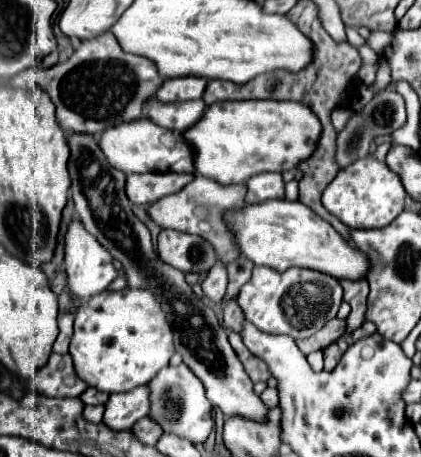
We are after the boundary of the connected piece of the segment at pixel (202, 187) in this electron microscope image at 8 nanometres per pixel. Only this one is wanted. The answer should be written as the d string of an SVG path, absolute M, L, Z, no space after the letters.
M196 175L194 183L188 183L182 191L168 195L168 197L162 197L154 205L150 205L148 217L156 225L160 225L162 229L176 229L176 231L182 231L182 233L202 235L204 239L208 239L212 243L218 259L224 261L224 263L230 263L236 257L240 257L240 253L234 245L234 237L230 235L230 231L222 223L222 211L232 209L232 207L234 209L244 207L244 195L246 195L246 185L222 187L220 183L214 183L212 179Z

